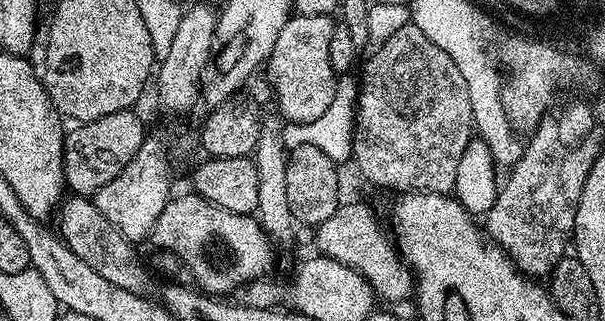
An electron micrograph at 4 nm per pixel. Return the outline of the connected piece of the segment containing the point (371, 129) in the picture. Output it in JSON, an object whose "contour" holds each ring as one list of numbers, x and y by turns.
{"contour":[[405,23,401,29,396,29,384,42,380,45,380,50,373,55,368,61,368,66,364,69,364,81,359,82,358,85,358,104,356,107,356,124,352,131,352,161,356,169,369,181,372,185,381,185,384,189,400,189,396,191,407,191,409,193,443,193,445,195,451,194,456,187,456,180,458,179,458,162,462,160,462,151,466,151,466,147,474,139,474,126,472,123,472,108,470,107,470,91,466,91,466,79,462,79,462,71,458,71,458,63,454,63,454,59,450,59,450,55,446,55,446,51,442,51,442,47,438,47,438,43,434,43,430,39,426,39,426,35,422,35,422,31,417,25]]}

